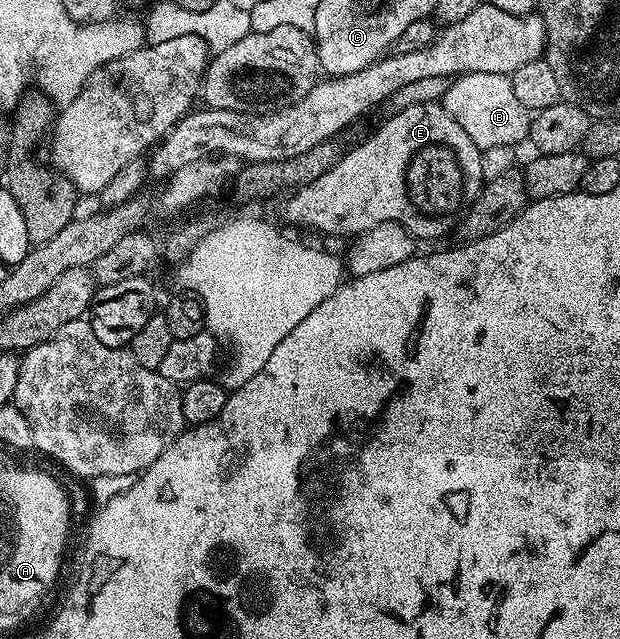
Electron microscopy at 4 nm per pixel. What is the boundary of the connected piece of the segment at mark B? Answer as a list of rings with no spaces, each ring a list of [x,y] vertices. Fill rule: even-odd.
[[[473,72],[460,74],[448,85],[443,93],[441,104],[461,128],[465,128],[469,140],[477,144],[480,151],[494,146],[518,147],[519,142],[526,143],[531,132],[532,115],[519,103],[513,93],[513,84],[506,74],[493,72]]]

